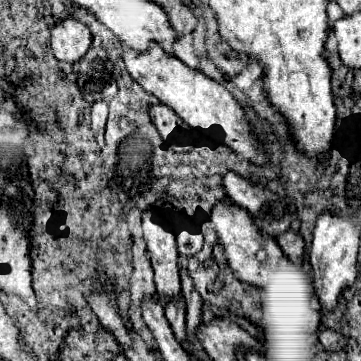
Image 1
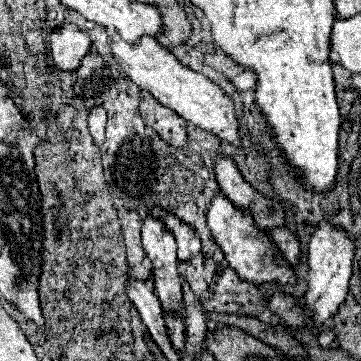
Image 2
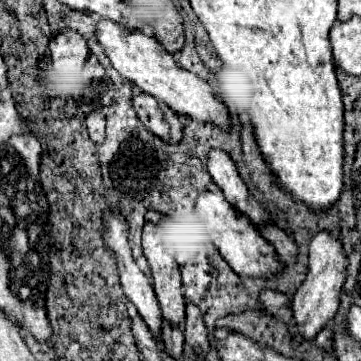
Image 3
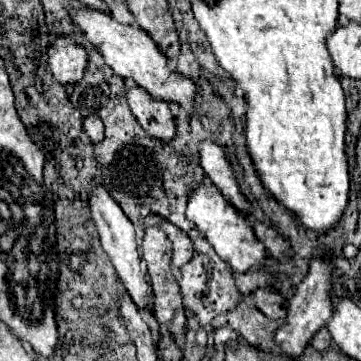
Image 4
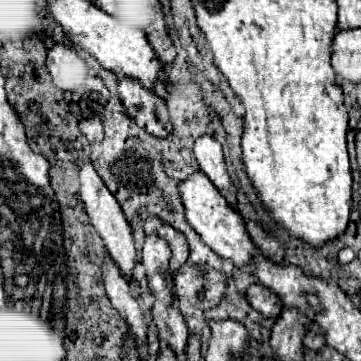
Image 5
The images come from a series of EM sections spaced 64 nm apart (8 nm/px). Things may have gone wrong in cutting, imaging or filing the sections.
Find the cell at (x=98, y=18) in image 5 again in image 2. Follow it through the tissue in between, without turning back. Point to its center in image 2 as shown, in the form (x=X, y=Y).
(x=196, y=98)

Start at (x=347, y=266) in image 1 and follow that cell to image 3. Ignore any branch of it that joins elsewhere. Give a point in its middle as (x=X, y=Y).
(x=317, y=302)

